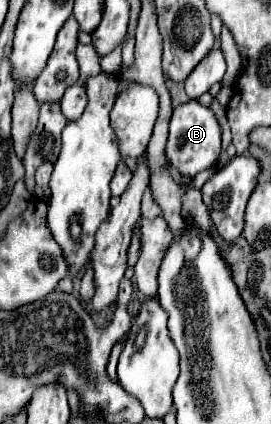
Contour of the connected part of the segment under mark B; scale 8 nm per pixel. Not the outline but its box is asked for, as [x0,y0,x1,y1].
[165,101,221,177]

